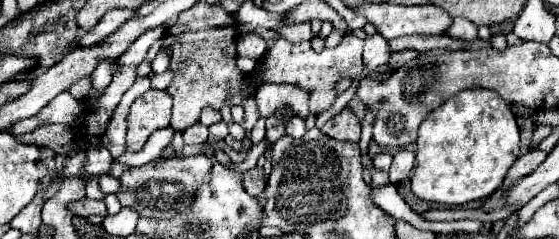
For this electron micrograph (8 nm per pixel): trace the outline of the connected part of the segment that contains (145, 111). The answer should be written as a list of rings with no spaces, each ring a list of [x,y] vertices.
[[[147,91],[131,105],[126,117],[127,150],[139,152],[147,143],[149,135],[157,129],[169,127],[171,121],[171,97],[167,91]]]

